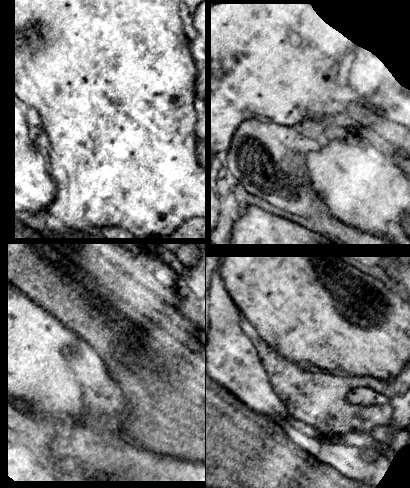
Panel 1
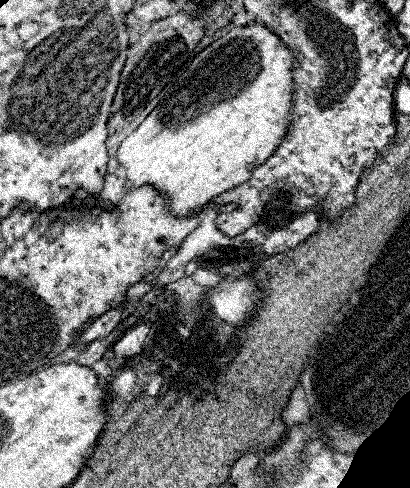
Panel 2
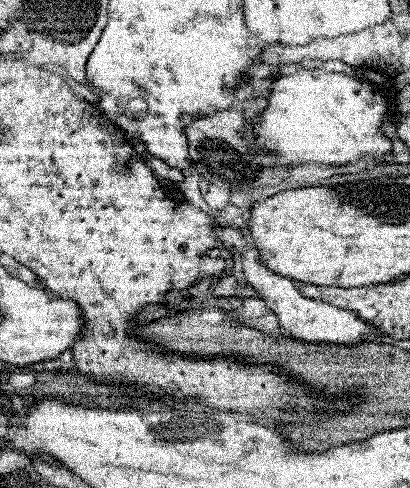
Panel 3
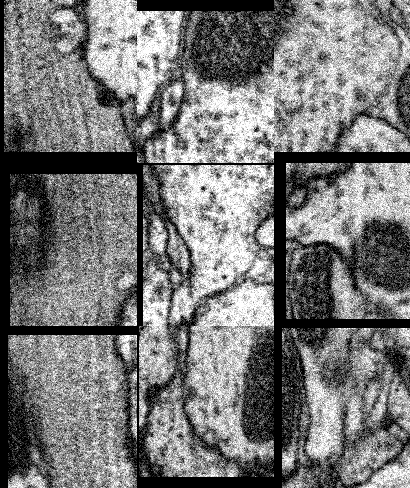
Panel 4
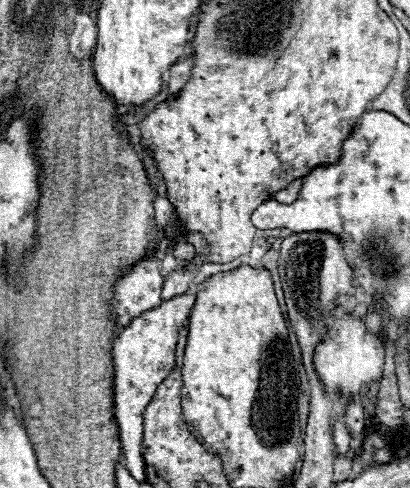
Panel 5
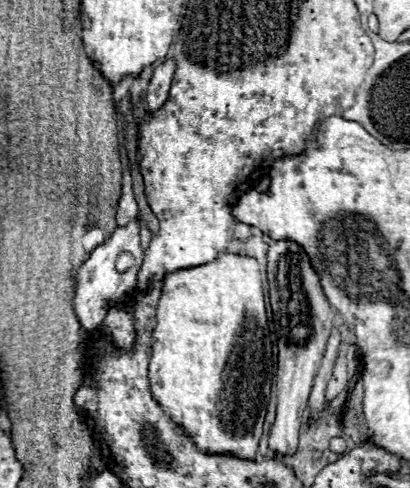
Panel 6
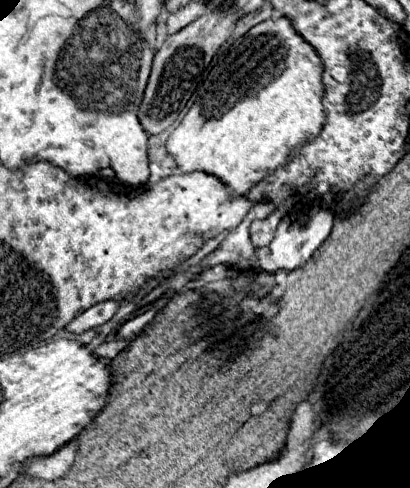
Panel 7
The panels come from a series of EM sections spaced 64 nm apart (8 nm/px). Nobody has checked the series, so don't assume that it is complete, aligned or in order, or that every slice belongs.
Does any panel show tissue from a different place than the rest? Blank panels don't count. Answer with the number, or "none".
none

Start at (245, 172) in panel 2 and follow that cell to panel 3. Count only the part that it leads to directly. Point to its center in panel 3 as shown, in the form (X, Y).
(355, 235)

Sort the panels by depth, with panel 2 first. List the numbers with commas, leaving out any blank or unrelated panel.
2, 7, 6, 4, 5, 1, 3

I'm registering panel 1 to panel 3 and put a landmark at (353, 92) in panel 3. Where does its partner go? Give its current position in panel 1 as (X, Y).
(406, 187)

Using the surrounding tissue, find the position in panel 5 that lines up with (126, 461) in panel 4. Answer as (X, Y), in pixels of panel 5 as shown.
(111, 433)

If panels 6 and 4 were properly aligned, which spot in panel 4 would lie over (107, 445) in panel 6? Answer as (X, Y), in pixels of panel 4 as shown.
(155, 470)

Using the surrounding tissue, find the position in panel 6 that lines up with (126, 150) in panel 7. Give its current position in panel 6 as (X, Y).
(273, 215)

